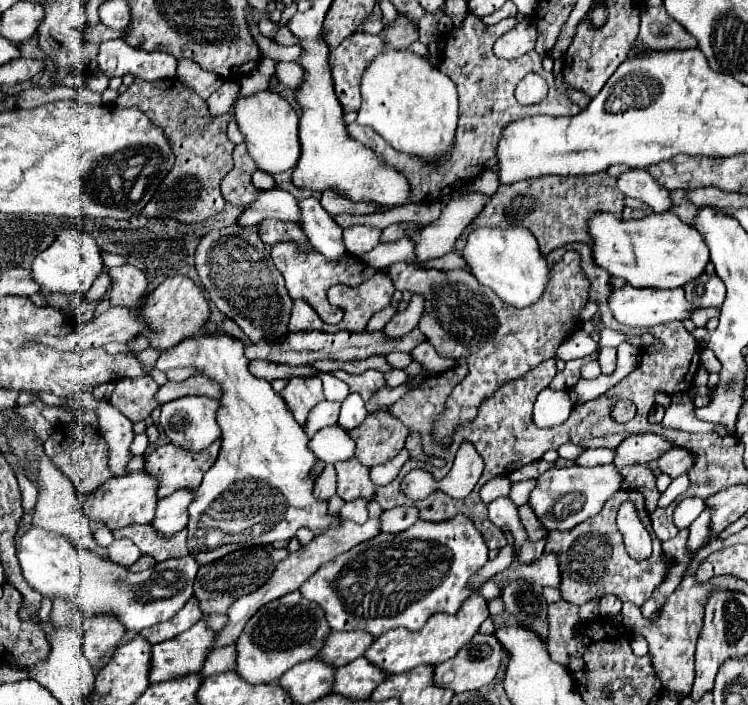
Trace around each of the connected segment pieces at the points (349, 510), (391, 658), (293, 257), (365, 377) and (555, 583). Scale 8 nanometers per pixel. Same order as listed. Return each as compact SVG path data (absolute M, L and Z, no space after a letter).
M359 497L359 499L353 499L351 503L345 503L343 507L341 507L341 517L343 517L343 521L345 519L351 519L351 521L355 521L355 523L365 523L367 521L367 499L363 499L363 497Z
M473 593L463 601L461 609L455 615L435 613L417 633L407 629L391 629L383 633L371 643L371 647L365 651L363 657L385 673L405 673L417 665L439 665L441 661L455 657L457 651L471 641L471 637L479 631L479 625L487 617L489 617L487 601L479 593Z
M291 241L289 243L277 243L277 245L273 245L271 257L273 257L275 267L285 277L285 287L287 287L291 299L305 299L319 313L319 317L325 323L329 323L329 325L337 325L343 319L343 311L339 307L333 307L327 301L327 289L331 285L335 285L335 283L345 283L345 285L353 285L355 287L355 285L361 285L365 279L373 277L373 273L377 273L377 269L365 265L361 261L361 257L357 257L353 253L347 253L347 257L341 257L339 261L327 261L315 249L301 251Z
M335 369L335 371L329 371L331 375L339 377L341 381L345 381L349 385L351 391L357 391L363 399L369 399L369 395L373 395L373 391L381 389L383 387L383 373L381 371L365 371L361 375L349 375L347 371L341 371L341 369Z
M543 553L539 559L535 559L529 565L519 565L517 557L511 563L511 567L499 575L495 575L497 585L503 581L509 585L513 581L525 579L529 583L539 583L539 585L549 585L549 587L559 587L559 567L557 567L557 555L555 553Z

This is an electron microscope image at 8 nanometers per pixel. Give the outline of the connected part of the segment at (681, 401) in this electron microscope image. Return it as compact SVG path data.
M675 393L671 397L671 405L665 411L663 417L663 425L665 427L673 427L673 429L681 429L681 431L689 431L689 433L717 433L723 435L725 427L723 425L713 425L707 421L701 421L695 413L693 413L694 405L691 397L687 393Z

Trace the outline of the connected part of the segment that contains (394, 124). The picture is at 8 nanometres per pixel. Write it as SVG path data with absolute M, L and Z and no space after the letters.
M409 49L379 53L361 77L361 109L357 121L373 127L391 147L425 161L441 161L453 147L457 129L457 89L427 59Z

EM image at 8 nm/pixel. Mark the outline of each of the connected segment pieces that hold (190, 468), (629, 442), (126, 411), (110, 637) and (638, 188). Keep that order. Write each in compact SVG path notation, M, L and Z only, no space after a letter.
M215 441L201 453L179 449L171 443L157 447L145 457L145 473L153 475L157 483L157 499L163 499L177 489L195 491L201 485L203 473L209 471L217 459L221 441Z
M653 433L631 435L615 449L613 465L615 465L615 469L623 469L625 465L651 463L661 453L665 453L669 449L673 449L673 445L669 441L665 441L663 437L659 437L659 435L653 435Z
M151 377L121 379L109 401L131 421L141 421L149 417L155 407L161 407L161 403L155 401L157 389L159 385Z
M97 615L81 623L83 631L83 655L95 665L107 651L119 645L121 637L125 635L125 627L113 615Z
M633 169L627 173L621 173L617 177L619 189L633 199L639 199L641 203L649 205L653 209L653 213L665 213L673 209L673 199L671 199L671 191L665 189L663 185L657 183L655 177L651 177L647 171L643 169Z

